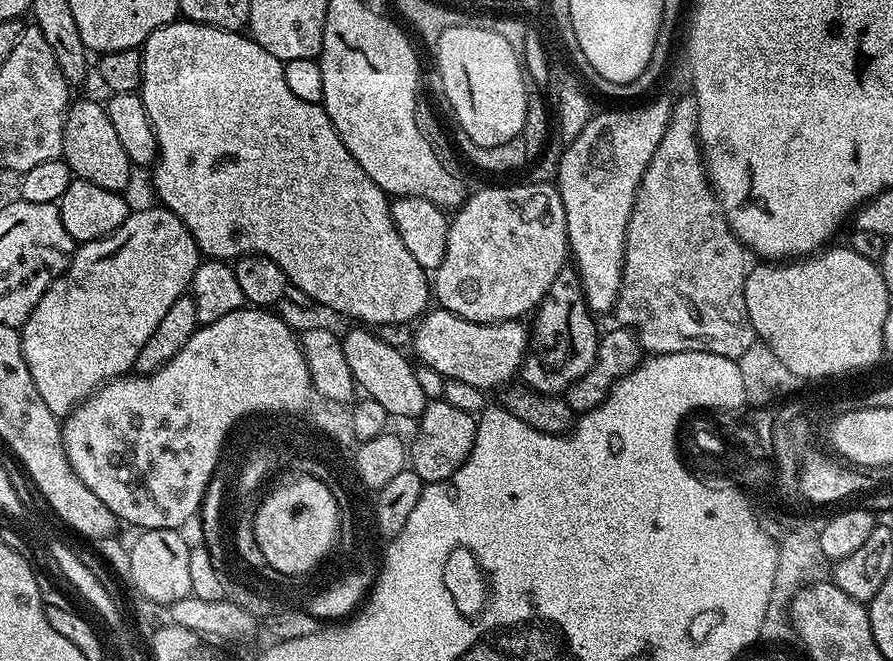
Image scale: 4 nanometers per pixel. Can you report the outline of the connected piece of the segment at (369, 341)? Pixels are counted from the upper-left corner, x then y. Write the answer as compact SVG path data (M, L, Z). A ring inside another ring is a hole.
M352 326L348 333L343 333L340 345L350 365L350 374L367 399L378 402L378 406L382 406L382 410L386 410L392 418L401 416L404 420L415 421L422 415L430 401L426 394L422 394L413 361L408 361L401 349L380 340L375 331L364 326Z

